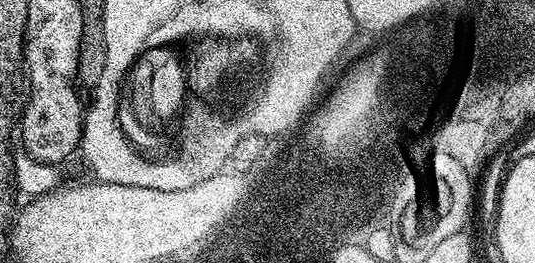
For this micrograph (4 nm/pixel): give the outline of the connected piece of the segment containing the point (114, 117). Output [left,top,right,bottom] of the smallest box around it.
[78,98,164,188]

